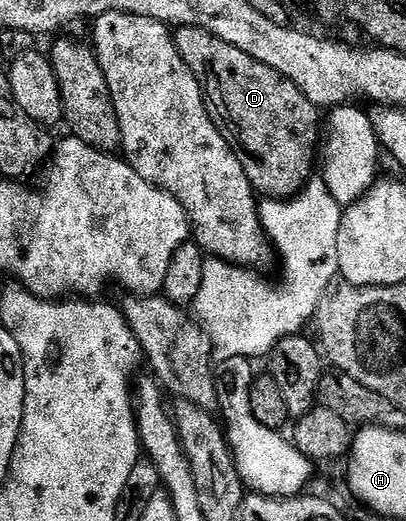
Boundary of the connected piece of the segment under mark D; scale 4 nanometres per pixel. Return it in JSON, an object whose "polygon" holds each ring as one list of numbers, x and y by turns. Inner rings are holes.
{"polygon":[[180,26,173,31,173,35,174,44,180,52,184,64,188,64,188,68,202,86,202,93,206,99,206,111,210,114,210,119,214,121,216,128,224,136,224,140,228,140,228,144,236,156,236,160,240,160,240,164,248,176,250,185,254,187,259,195,267,197,289,197,297,194,310,181,312,177,312,171,310,169,313,166,315,169,316,166,316,151,319,149,320,139,320,118,318,122,318,114,320,114,319,107,314,106,312,100,308,100,308,96,304,96,304,92,300,92,300,88,296,88,296,84,292,84,292,80,288,80,284,76,280,76,280,72,268,68,268,64,260,64,260,60,252,60,252,56,248,56,248,52,244,52,240,48,236,48,216,36,212,36,212,32,201,30,198,26]]}

